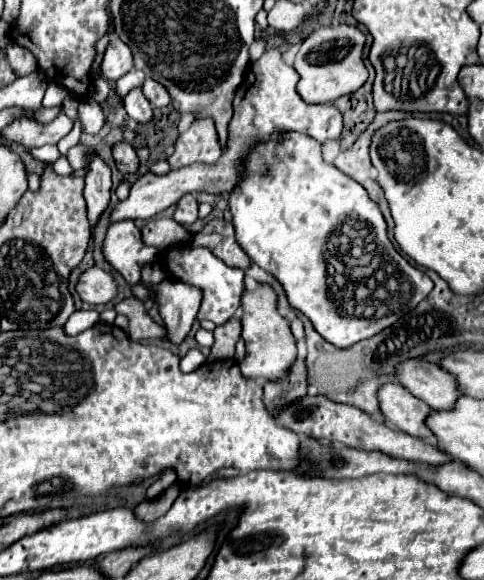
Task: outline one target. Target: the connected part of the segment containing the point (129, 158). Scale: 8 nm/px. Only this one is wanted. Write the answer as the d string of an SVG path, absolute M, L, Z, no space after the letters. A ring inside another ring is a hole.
M116 143L112 147L112 155L114 155L114 161L118 165L118 169L124 173L124 175L132 175L136 169L138 169L138 157L136 157L136 151L130 143Z

